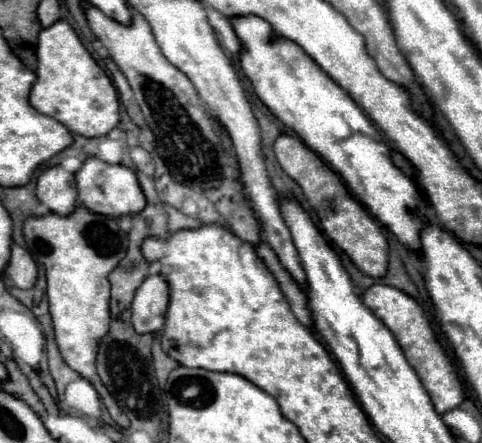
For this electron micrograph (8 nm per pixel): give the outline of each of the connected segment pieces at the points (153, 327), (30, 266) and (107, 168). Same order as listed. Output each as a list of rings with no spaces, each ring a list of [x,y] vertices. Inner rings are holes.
[[[160,272],[150,274],[142,282],[132,302],[132,324],[138,334],[162,330],[168,308],[168,296],[168,282]]]
[[[18,244],[12,246],[12,258],[4,272],[4,278],[18,288],[32,288],[36,284],[38,266],[26,248]]]
[[[86,158],[84,166],[76,172],[76,182],[78,182],[78,202],[82,202],[92,212],[120,218],[120,216],[136,216],[136,212],[144,210],[146,204],[144,192],[138,184],[134,170],[126,166],[120,164],[112,166],[112,164],[104,164],[98,158]]]

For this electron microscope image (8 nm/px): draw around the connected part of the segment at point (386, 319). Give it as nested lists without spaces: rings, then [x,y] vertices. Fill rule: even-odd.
[[[386,284],[370,286],[364,292],[362,300],[376,314],[376,318],[380,318],[388,326],[388,330],[394,334],[394,338],[402,346],[402,352],[404,352],[408,364],[416,370],[416,374],[420,376],[424,388],[428,390],[436,412],[444,414],[444,412],[460,406],[460,402],[464,400],[464,392],[462,392],[462,384],[458,380],[458,374],[456,374],[452,362],[446,358],[446,354],[444,354],[442,346],[438,344],[438,340],[434,338],[430,322],[424,316],[418,302],[414,298],[410,298],[408,294],[404,294],[402,290],[386,286]]]

